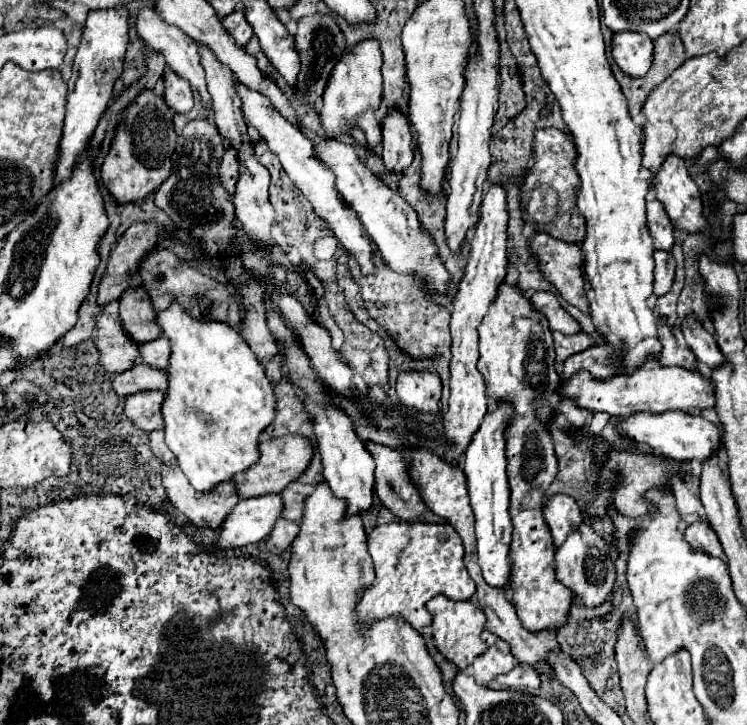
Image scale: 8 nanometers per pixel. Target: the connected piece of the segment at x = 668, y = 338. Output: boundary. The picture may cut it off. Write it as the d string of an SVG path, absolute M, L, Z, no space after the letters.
M658 317L658 333L660 333L660 343L662 343L662 351L658 353L656 361L664 367L670 367L670 365L682 365L690 371L696 369L696 355L688 349L688 347L682 347L678 345L674 333L672 333L672 327L666 323L666 317Z

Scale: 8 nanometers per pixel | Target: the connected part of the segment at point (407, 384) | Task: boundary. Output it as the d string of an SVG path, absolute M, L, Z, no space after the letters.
M402 371L396 381L396 393L400 403L406 407L414 407L424 413L436 413L442 395L442 383L432 371Z

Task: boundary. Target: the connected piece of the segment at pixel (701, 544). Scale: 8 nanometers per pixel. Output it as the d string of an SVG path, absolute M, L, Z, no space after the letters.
M694 521L684 529L684 539L688 541L688 545L696 551L708 553L712 557L720 557L722 561L726 561L726 555L722 551L720 539L718 535L712 531L712 527L706 521Z

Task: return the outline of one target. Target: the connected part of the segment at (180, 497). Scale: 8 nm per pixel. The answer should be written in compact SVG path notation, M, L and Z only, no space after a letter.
M164 465L162 477L170 503L198 527L220 529L222 521L240 501L234 481L218 485L214 493L198 493L182 475L180 467Z

